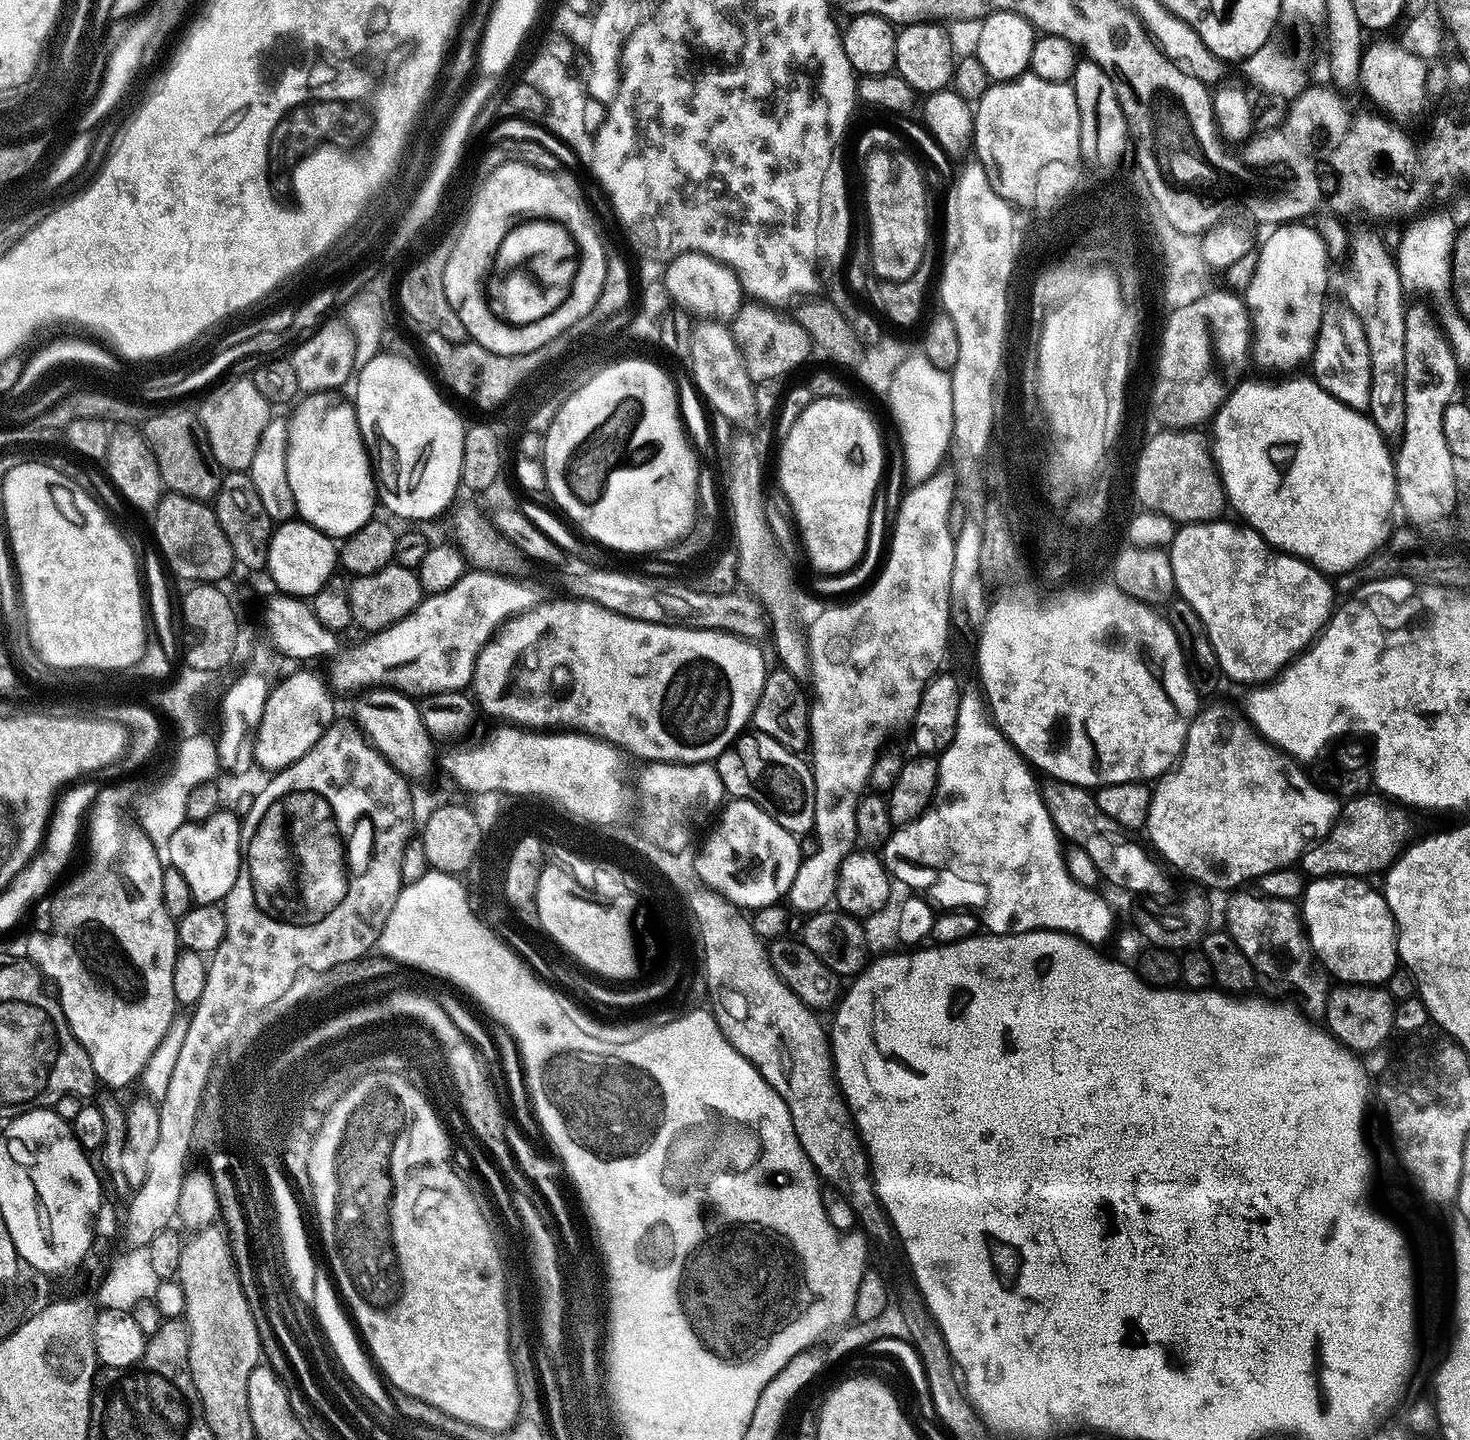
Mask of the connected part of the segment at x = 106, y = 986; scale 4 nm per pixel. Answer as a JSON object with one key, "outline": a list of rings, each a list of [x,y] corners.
{"outline":[[[104,786],[99,789],[95,805],[90,811],[90,821],[88,824],[88,830],[90,826],[91,852],[88,866],[78,876],[74,877],[73,880],[68,881],[66,884],[64,882],[60,887],[57,887],[55,891],[51,893],[50,899],[52,898],[52,901],[50,901],[48,904],[48,929],[46,929],[45,932],[32,932],[29,934],[28,953],[26,953],[27,959],[31,961],[31,963],[35,964],[36,967],[40,969],[41,973],[43,973],[43,975],[47,977],[49,981],[51,981],[51,983],[52,980],[54,983],[56,983],[56,989],[54,988],[54,992],[60,1001],[60,1009],[64,1012],[64,1017],[70,1026],[70,1030],[74,1034],[74,1038],[78,1038],[80,1045],[84,1047],[85,1050],[87,1050],[87,1052],[90,1054],[90,1062],[94,1066],[94,1074],[96,1075],[97,1081],[99,1081],[101,1085],[109,1084],[109,1086],[112,1088],[124,1088],[127,1086],[127,1084],[135,1085],[137,1081],[139,1081],[140,1075],[144,1073],[144,1068],[147,1066],[147,1063],[150,1062],[151,1056],[156,1050],[158,1050],[158,1046],[162,1042],[166,1033],[170,1030],[173,1020],[177,1019],[178,1016],[178,1012],[176,1012],[178,1011],[178,1005],[176,1002],[176,995],[174,994],[174,966],[176,965],[176,957],[178,955],[178,941],[176,938],[177,921],[172,917],[172,915],[170,915],[170,913],[168,913],[166,906],[162,902],[162,874],[164,873],[165,865],[158,858],[158,854],[155,852],[155,846],[152,844],[150,838],[146,835],[143,829],[140,828],[140,825],[134,822],[131,815],[128,817],[127,814],[124,813],[124,808],[122,805],[120,805],[123,800],[123,794],[120,793],[116,788],[105,788]]]}

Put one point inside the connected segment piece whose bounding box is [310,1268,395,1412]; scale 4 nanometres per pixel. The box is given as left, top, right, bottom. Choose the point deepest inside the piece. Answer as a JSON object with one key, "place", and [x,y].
{"place":[342,1338]}

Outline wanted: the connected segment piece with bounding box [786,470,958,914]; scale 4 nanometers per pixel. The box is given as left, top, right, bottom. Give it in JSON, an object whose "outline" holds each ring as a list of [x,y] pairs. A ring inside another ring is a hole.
{"outline":[[[941,470],[926,482],[907,490],[909,492],[905,494],[900,509],[897,512],[895,509],[890,547],[878,575],[852,598],[857,600],[849,604],[836,604],[818,613],[812,625],[806,628],[808,653],[812,659],[810,684],[816,690],[809,717],[810,767],[816,774],[820,774],[823,768],[829,768],[832,772],[826,773],[824,780],[822,776],[822,783],[814,786],[814,835],[818,850],[812,856],[801,859],[794,882],[786,886],[786,904],[793,913],[823,912],[833,903],[838,870],[858,843],[855,808],[869,787],[872,767],[885,747],[884,739],[899,724],[907,725],[916,715],[926,686],[941,671],[940,663],[950,652],[950,621],[954,616],[954,604],[950,600],[950,573],[954,566],[956,541],[950,534],[948,521],[951,504],[958,496],[956,477],[951,471]],[[820,664],[852,664],[852,672],[832,672],[832,668],[824,668],[824,672],[820,672]]]}

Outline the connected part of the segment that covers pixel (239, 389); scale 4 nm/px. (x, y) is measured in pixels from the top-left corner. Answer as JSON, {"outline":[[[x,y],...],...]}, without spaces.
{"outline":[[[244,376],[228,379],[221,379],[203,393],[204,401],[198,407],[200,425],[221,469],[247,472],[250,462],[254,462],[254,450],[258,450],[258,438],[262,438],[262,430],[266,430],[268,421],[273,419],[274,408],[258,390],[255,379],[247,380]]]}

